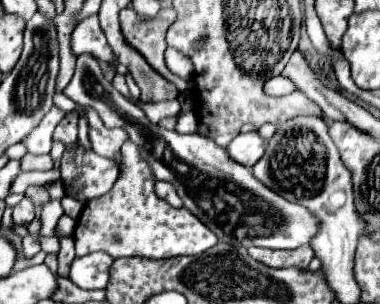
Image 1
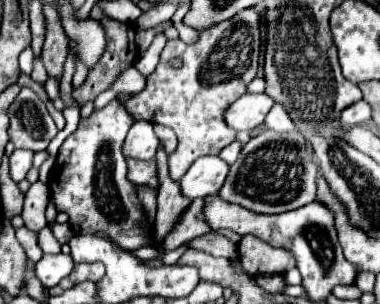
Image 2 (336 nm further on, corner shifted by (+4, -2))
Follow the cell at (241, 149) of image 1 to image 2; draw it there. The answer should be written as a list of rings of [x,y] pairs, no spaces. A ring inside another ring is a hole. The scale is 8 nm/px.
[[[215,155],[197,159],[179,181],[181,195],[185,195],[187,199],[215,195],[223,185],[227,171],[229,171],[229,165]]]

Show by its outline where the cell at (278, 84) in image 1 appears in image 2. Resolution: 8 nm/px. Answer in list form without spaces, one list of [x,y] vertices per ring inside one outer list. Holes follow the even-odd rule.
[[[245,93],[233,105],[229,105],[223,119],[235,131],[251,131],[259,127],[259,123],[263,123],[271,107],[273,107],[273,99],[267,97],[265,93],[259,95]]]

